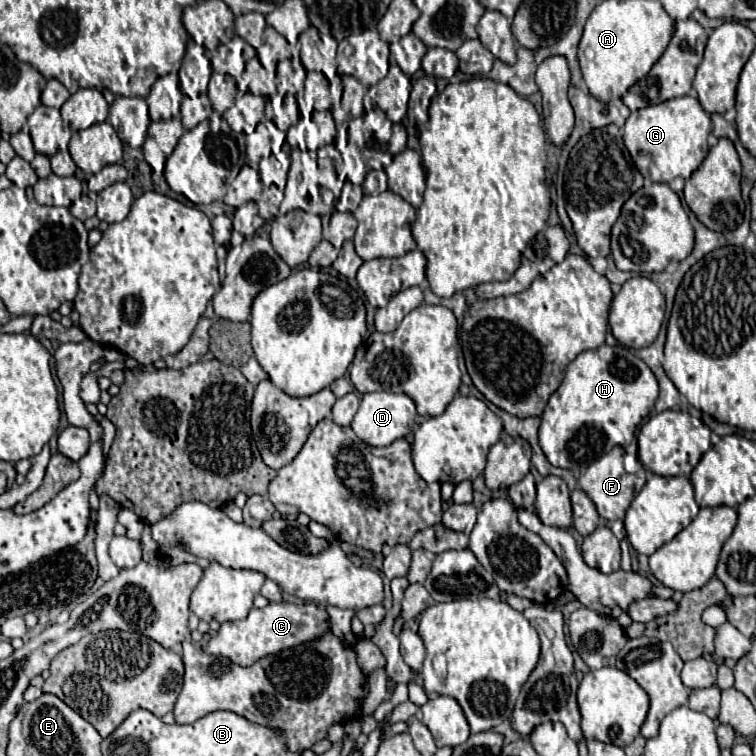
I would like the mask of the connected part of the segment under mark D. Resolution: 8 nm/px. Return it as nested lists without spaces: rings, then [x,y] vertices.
[[[366,393],[360,401],[360,409],[354,415],[352,429],[360,441],[370,447],[386,447],[392,441],[406,437],[416,425],[416,407],[408,395],[394,395],[394,393]]]

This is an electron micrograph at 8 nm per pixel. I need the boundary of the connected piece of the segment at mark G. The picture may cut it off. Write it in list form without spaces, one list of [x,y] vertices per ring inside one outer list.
[[[682,95],[676,99],[668,99],[664,103],[658,105],[648,105],[644,109],[632,111],[630,117],[626,119],[624,125],[624,145],[636,165],[636,169],[652,181],[658,183],[670,183],[674,177],[684,177],[688,179],[702,163],[702,159],[708,153],[708,135],[712,131],[712,121],[710,121],[710,113],[702,111],[702,105],[698,103],[696,97],[692,95]]]

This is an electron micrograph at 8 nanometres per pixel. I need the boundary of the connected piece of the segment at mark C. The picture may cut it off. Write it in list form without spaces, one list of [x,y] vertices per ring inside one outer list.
[[[268,603],[262,609],[252,609],[246,619],[242,621],[232,621],[232,623],[222,623],[218,633],[210,637],[210,641],[204,645],[204,653],[216,655],[216,657],[226,657],[236,665],[252,665],[258,659],[278,653],[282,649],[296,647],[300,643],[312,641],[322,637],[328,631],[328,613],[320,609],[314,603]]]

